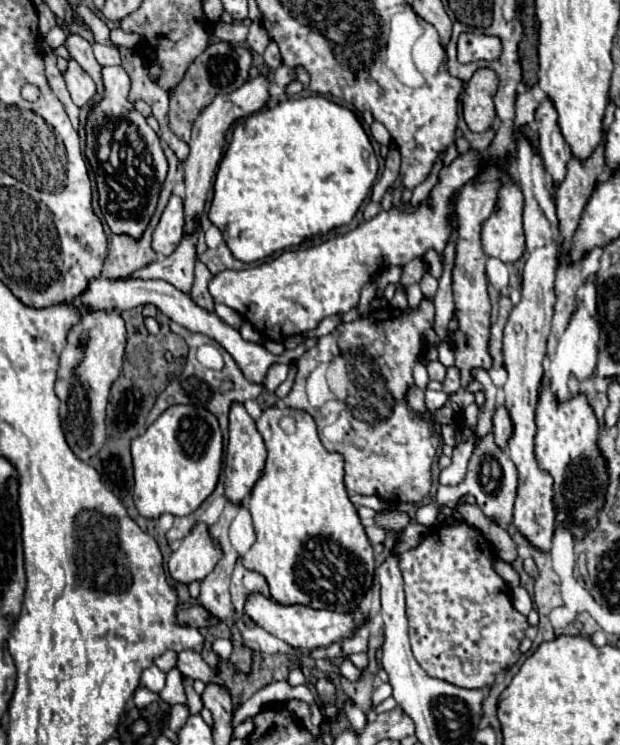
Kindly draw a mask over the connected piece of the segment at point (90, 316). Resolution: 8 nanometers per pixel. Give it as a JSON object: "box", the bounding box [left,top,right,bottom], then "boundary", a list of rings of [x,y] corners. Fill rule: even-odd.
{"box":[56,311,126,461],"boundary":[[[88,311],[68,333],[68,343],[60,355],[56,395],[60,399],[62,431],[70,449],[88,461],[106,441],[106,405],[110,385],[122,373],[126,347],[126,323],[118,311]]]}

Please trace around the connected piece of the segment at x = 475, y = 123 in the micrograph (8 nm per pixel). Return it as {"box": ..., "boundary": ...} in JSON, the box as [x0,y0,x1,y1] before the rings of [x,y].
{"box":[462,69,498,133],"boundary":[[[478,69],[466,83],[462,109],[464,109],[464,121],[470,127],[470,131],[482,133],[494,125],[496,89],[498,89],[498,75],[492,69]]]}

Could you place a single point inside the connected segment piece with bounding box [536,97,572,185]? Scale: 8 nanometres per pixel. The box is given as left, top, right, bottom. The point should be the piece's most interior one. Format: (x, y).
(553, 149)

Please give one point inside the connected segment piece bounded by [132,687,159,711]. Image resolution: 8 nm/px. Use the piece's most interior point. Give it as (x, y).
(142, 698)

